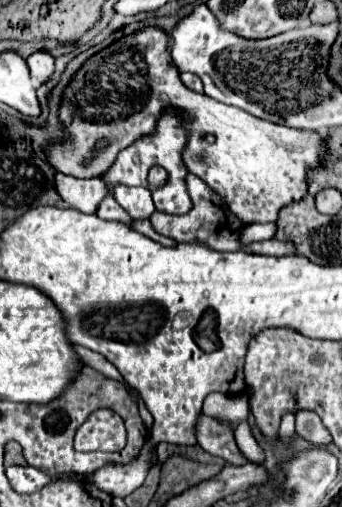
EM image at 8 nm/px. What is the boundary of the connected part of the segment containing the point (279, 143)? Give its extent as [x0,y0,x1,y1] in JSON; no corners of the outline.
[44,27,324,225]

